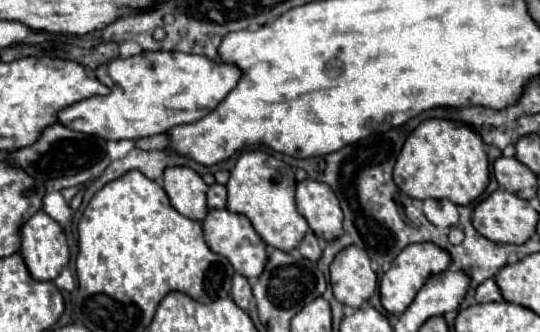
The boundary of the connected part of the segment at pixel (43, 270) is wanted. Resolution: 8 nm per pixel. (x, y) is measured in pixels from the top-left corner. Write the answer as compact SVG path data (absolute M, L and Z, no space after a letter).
M38 211L22 227L20 255L24 257L24 263L34 279L56 279L70 259L62 227L44 211Z

